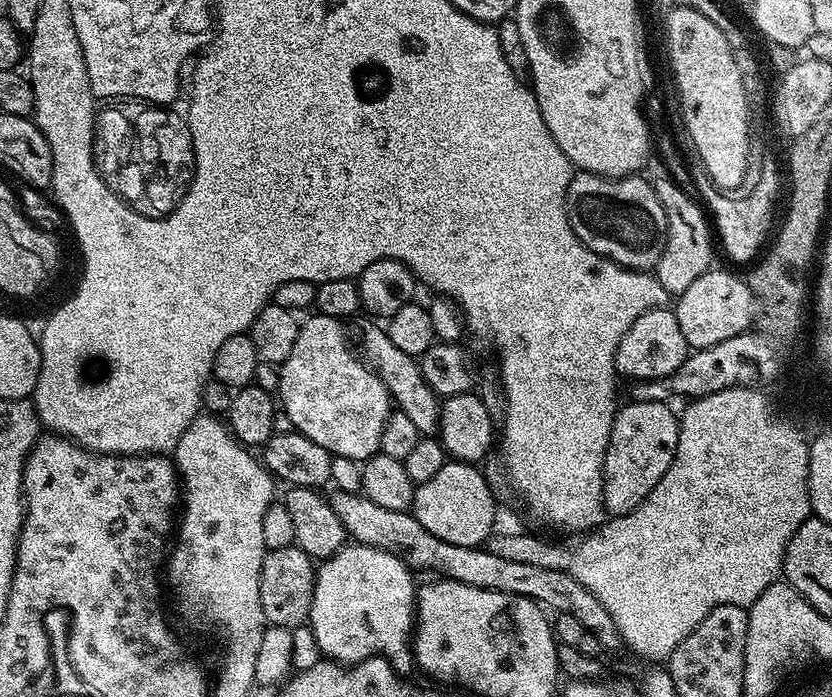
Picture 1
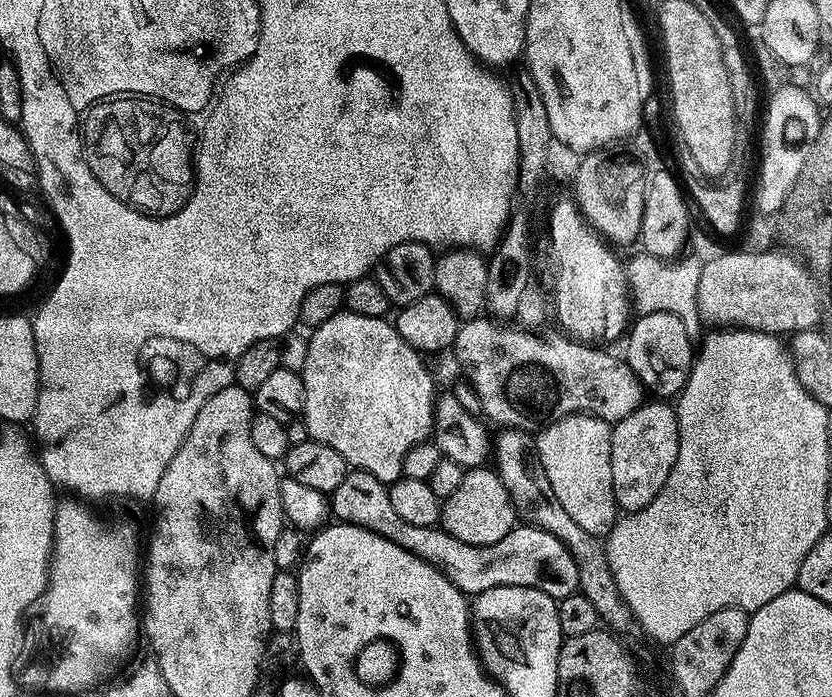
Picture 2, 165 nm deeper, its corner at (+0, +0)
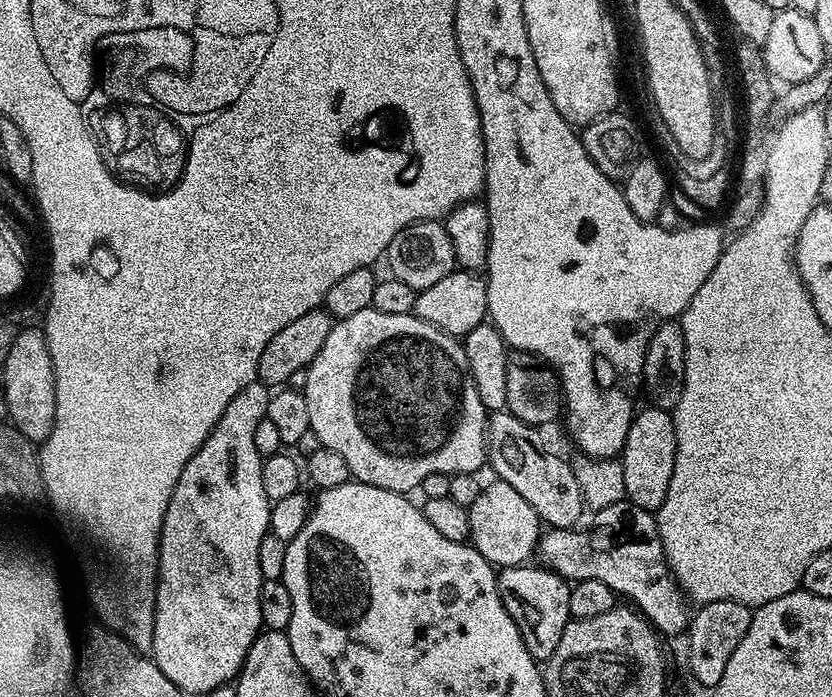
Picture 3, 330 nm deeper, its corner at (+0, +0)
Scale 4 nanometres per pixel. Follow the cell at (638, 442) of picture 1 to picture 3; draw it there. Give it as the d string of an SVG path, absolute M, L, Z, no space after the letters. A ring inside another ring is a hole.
M651 406L642 408L633 415L632 425L626 434L624 451L618 459L622 466L622 478L626 482L624 495L627 500L655 513L666 498L666 490L670 490L676 457L676 431L671 411Z

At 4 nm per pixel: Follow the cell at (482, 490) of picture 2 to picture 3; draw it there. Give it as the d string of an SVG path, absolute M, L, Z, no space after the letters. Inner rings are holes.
M499 478L493 481L493 484L485 483L481 487L474 506L467 509L470 543L478 550L478 554L482 554L482 558L486 558L486 562L497 569L516 570L527 565L528 559L533 559L542 535L542 521L534 506L530 506L530 502L526 502L526 498L522 498L514 486Z

